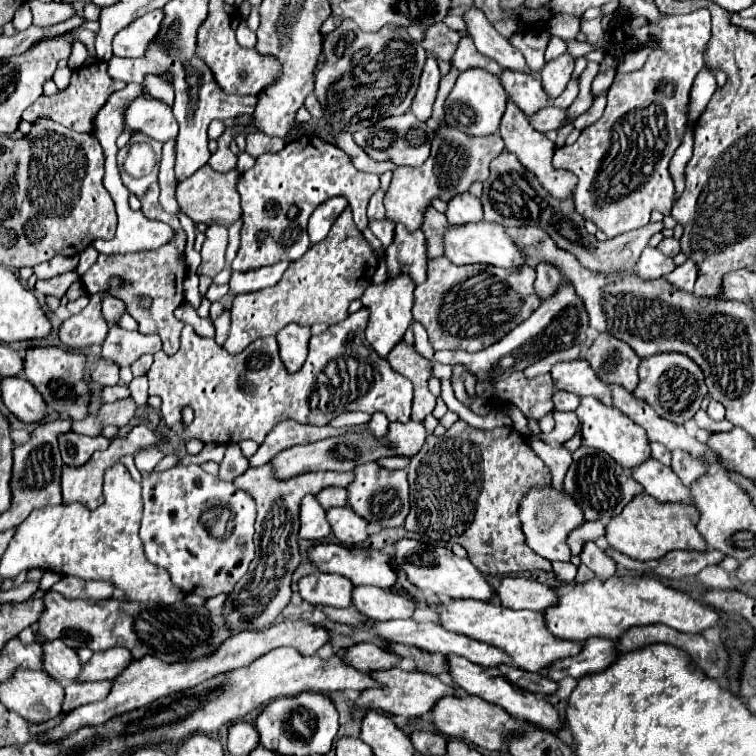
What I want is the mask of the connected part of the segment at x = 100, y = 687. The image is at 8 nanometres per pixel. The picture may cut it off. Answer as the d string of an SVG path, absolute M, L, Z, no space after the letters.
M87 682L87 684L67 684L65 688L65 698L63 698L63 706L61 706L61 714L69 714L71 710L89 704L89 702L97 702L101 698L105 698L105 694L109 692L109 682Z

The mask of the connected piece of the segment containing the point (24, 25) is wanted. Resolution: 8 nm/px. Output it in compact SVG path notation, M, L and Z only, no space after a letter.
M21 6L21 10L17 10L15 18L13 18L13 26L15 26L15 32L21 32L21 30L27 30L31 26L31 12L29 12L29 6Z

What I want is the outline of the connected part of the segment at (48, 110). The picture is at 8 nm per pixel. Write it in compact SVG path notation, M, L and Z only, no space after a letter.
M97 60L89 66L83 66L83 68L77 68L73 72L73 78L71 78L71 84L67 90L63 92L57 92L53 96L41 96L37 98L35 104L31 104L25 112L23 112L23 120L27 122L37 122L39 118L49 118L53 122L59 122L61 126L67 126L69 130L73 132L93 132L93 122L95 122L95 116L97 112L103 108L103 104L107 102L107 98L125 88L127 82L119 82L119 80L113 80L109 78L107 74L107 62L103 60Z

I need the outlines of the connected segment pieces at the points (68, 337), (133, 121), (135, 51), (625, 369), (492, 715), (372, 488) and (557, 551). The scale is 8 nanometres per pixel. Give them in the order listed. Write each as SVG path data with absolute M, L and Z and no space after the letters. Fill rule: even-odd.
M91 296L91 302L83 312L71 316L63 322L59 330L59 338L69 348L87 348L91 344L103 344L109 332L109 324L101 314L101 296Z
M139 98L131 102L125 112L125 124L131 130L139 130L157 142L167 142L175 138L175 116L171 106L155 98Z
M153 10L137 20L133 20L127 28L123 28L113 40L113 52L121 58L141 58L145 54L151 40L155 40L157 30L161 26L163 10Z
M599 334L599 338L587 350L585 360L601 382L619 384L629 392L637 388L637 368L641 358L631 350L629 344L613 338L611 334Z
M477 696L441 698L441 702L437 702L437 706L433 708L433 722L441 734L449 738L461 738L473 746L479 746L491 752L501 750L509 736L523 732L523 726L513 716L509 716L501 706L493 706Z
M373 462L361 464L355 470L355 480L347 488L347 494L347 506L351 506L355 514L365 518L367 522L377 522L383 528L401 526L405 522L405 516L409 514L409 484L405 470L385 470Z
M551 486L549 488L531 488L519 502L519 516L523 522L525 544L535 554L547 558L549 562L555 562L555 560L567 562L571 558L567 538L575 528L579 528L585 522L583 510L573 498L569 498L567 494L559 494ZM545 522L549 522L549 524L545 524Z

